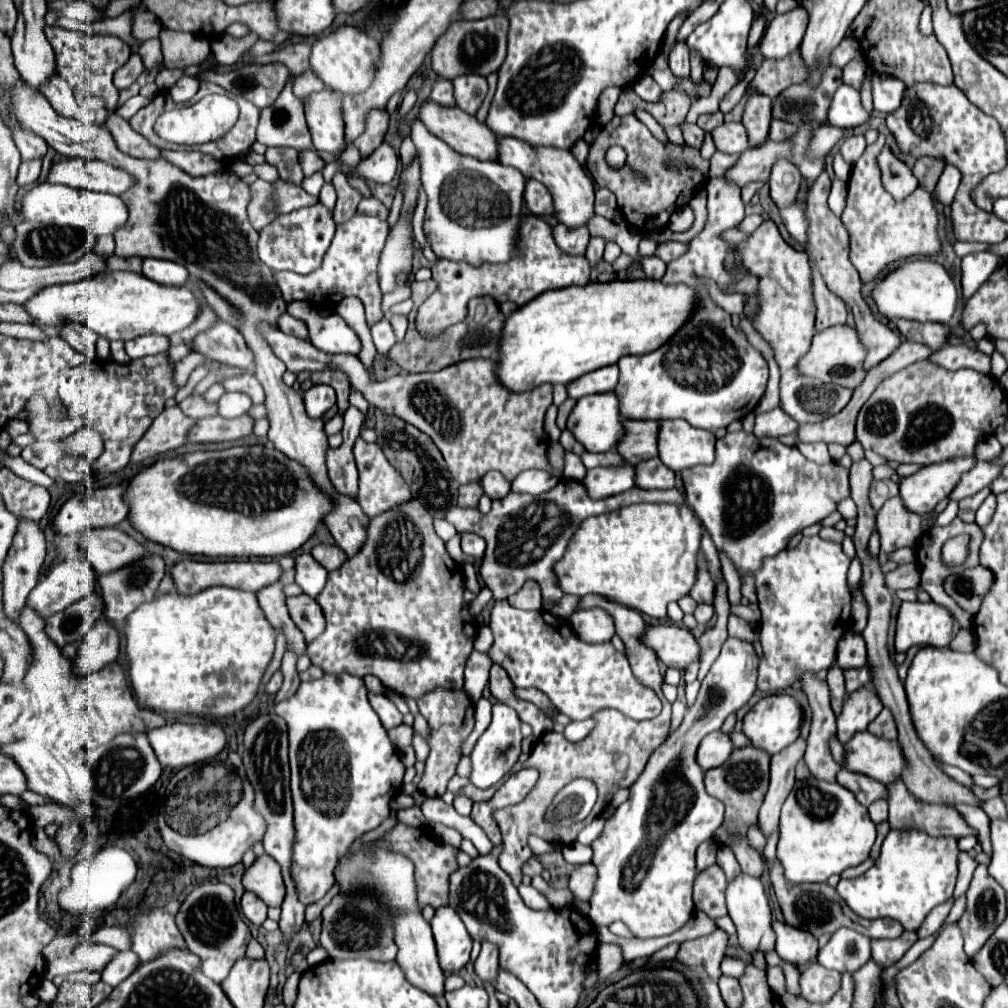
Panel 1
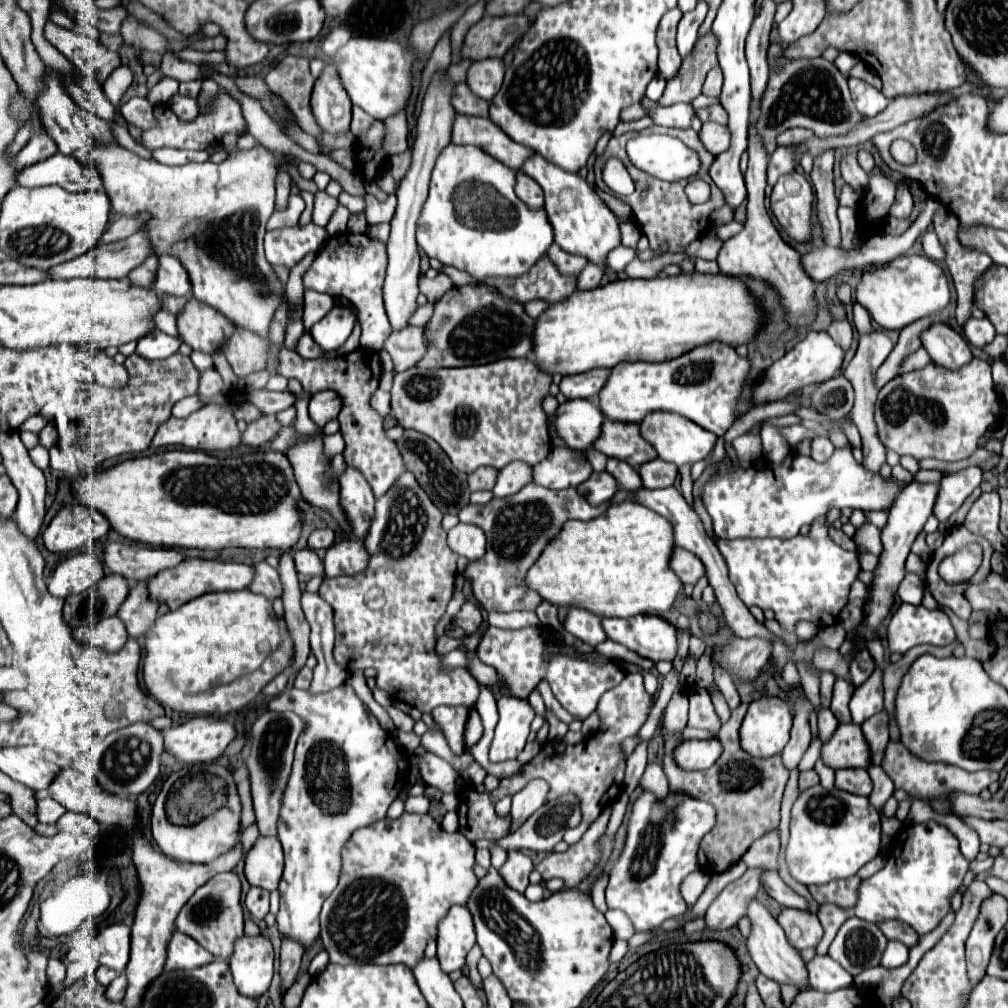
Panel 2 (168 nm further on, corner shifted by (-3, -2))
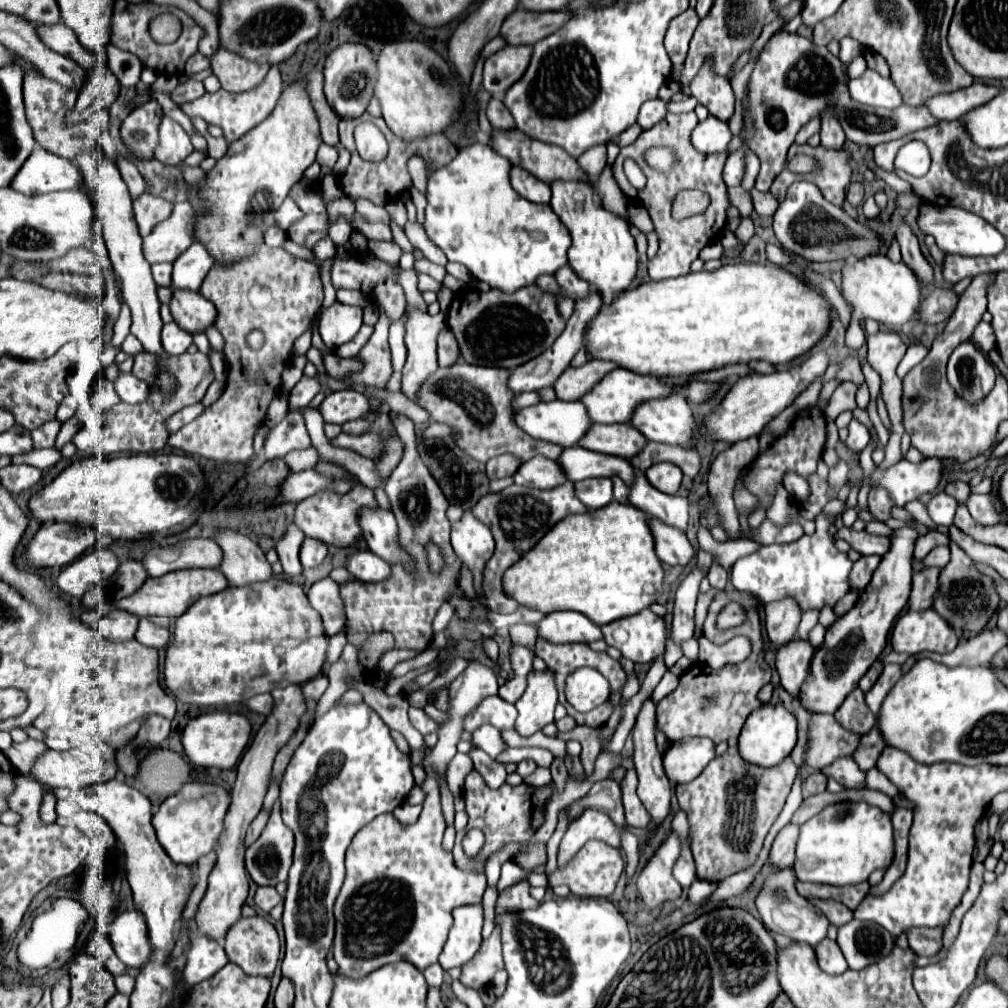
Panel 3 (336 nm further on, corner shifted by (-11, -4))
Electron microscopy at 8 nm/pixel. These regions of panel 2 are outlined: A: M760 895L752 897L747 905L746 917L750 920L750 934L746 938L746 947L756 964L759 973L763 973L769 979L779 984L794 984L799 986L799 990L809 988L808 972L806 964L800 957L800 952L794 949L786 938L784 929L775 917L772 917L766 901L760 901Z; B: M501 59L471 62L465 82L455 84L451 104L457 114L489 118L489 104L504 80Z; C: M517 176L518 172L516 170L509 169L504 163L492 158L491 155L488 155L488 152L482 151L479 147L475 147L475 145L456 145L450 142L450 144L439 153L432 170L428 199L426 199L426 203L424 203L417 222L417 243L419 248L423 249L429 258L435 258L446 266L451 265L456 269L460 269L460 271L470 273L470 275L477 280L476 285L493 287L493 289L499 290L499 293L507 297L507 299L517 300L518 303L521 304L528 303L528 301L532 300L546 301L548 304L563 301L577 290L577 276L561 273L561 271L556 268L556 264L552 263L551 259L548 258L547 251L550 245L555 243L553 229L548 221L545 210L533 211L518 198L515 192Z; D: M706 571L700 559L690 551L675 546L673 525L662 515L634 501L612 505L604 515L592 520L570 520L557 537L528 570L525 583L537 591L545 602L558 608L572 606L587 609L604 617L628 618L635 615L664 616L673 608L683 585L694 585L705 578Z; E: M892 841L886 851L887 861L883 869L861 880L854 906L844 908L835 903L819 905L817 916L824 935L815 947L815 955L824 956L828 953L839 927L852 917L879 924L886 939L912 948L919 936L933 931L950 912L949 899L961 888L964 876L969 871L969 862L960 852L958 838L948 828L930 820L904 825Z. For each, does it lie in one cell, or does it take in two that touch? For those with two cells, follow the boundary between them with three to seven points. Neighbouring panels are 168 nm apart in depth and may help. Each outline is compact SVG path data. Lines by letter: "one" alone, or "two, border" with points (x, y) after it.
A: one
B: two, border (465, 82), (464, 84), (474, 94), (489, 103)
C: two, border (546, 254), (517, 276), (488, 276), (477, 280)
D: two, border (675, 546), (671, 553), (669, 565), (683, 584)
E: two, border (878, 923), (883, 920), (896, 919), (905, 922), (919, 935)

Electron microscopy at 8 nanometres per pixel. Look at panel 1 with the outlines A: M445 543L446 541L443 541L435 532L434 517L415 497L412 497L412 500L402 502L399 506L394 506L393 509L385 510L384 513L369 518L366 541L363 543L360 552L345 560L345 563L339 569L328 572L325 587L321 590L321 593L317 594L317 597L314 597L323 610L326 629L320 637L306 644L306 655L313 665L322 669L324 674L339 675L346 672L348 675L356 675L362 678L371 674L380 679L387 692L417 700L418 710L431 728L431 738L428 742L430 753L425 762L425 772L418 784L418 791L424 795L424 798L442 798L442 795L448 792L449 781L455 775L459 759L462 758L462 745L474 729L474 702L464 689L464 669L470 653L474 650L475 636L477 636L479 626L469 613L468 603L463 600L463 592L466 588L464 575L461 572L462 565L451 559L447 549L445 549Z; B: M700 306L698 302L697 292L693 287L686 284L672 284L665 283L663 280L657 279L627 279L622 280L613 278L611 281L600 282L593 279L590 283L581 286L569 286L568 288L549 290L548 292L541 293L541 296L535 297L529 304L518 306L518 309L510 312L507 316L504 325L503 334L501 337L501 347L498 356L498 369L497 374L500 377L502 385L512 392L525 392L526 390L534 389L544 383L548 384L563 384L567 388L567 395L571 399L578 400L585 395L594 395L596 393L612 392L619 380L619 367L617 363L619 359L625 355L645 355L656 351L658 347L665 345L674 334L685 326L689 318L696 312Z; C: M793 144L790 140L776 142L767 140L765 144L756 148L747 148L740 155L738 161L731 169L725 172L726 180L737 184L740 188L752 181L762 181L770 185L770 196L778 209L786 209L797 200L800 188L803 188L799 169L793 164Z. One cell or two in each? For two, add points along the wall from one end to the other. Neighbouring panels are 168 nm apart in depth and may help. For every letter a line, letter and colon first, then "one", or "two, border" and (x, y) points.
A: two, border (463, 688), (443, 689), (437, 687), (416, 699)
B: two, border (616, 364), (606, 364), (585, 372), (565, 385)
C: two, border (792, 163), (788, 160), (778, 159), (770, 170), (767, 182)

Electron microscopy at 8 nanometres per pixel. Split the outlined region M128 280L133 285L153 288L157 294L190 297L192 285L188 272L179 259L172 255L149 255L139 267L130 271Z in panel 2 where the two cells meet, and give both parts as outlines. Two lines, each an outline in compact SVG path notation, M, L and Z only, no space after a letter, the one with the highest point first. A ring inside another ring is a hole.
M152 254L144 259L139 267L132 269L132 271L128 273L127 278L133 285L144 287L145 289L153 288L157 268L158 256Z
M172 255L158 256L158 268L153 282L157 294L190 297L192 285L188 272L179 259Z

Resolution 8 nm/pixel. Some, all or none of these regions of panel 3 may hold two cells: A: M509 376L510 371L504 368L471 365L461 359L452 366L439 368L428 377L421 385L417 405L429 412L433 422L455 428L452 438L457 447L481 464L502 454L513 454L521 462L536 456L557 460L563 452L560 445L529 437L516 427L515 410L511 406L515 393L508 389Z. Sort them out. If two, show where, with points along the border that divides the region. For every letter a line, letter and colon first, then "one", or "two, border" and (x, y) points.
A: one

